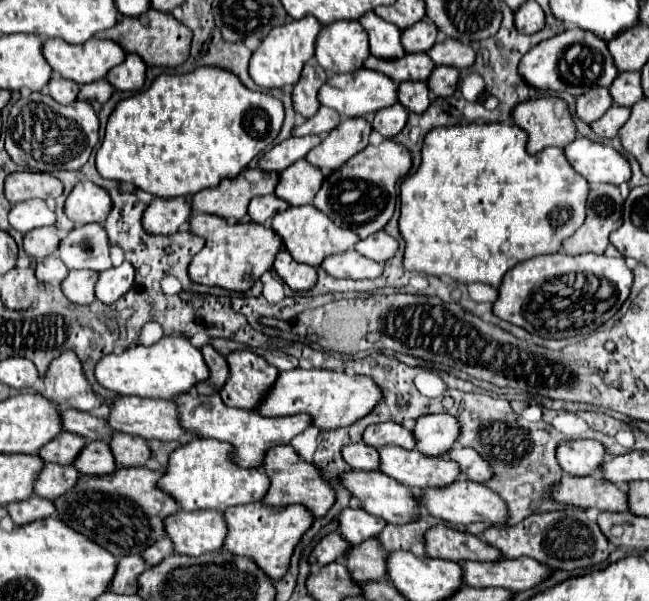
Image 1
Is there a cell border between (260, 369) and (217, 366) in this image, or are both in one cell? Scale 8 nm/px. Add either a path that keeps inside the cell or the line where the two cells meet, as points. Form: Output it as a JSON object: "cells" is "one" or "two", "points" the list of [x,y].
{"cells":"two","points":[[219,392],[222,389],[222,386],[226,383],[226,380],[229,376],[229,368],[227,365],[226,356]]}

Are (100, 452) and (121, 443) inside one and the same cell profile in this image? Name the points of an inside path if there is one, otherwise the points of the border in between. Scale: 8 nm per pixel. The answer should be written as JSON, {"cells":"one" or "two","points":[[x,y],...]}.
{"cells":"two","points":[[108,440],[110,450],[112,451],[112,456],[114,457],[114,462],[117,464],[118,468]]}

